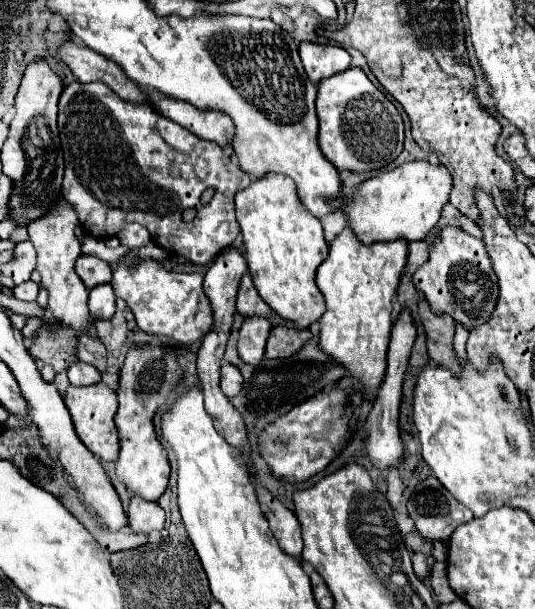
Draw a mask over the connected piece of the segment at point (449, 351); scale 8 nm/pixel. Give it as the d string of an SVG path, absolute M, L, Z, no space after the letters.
M426 300L420 302L418 314L420 314L420 320L422 320L422 324L426 328L426 334L428 334L428 354L430 354L430 358L436 364L448 366L448 370L458 374L460 372L460 362L458 362L458 356L456 356L454 346L452 346L456 322L446 314L436 316L430 310Z

